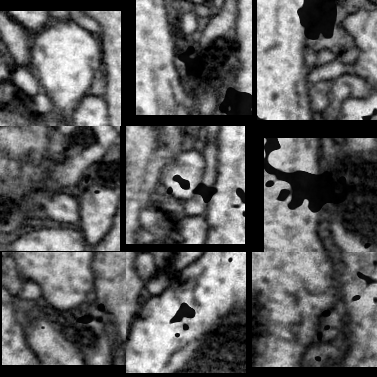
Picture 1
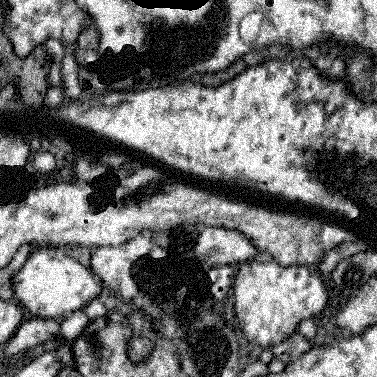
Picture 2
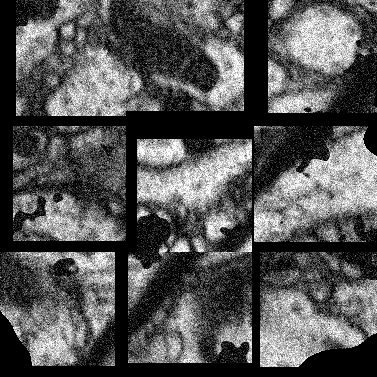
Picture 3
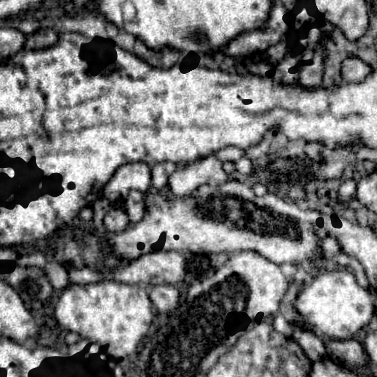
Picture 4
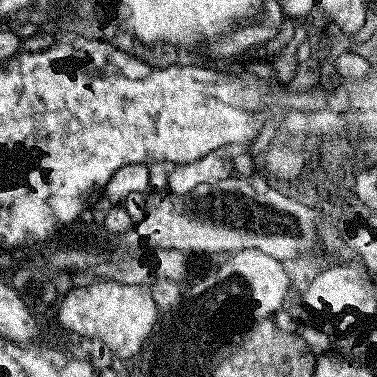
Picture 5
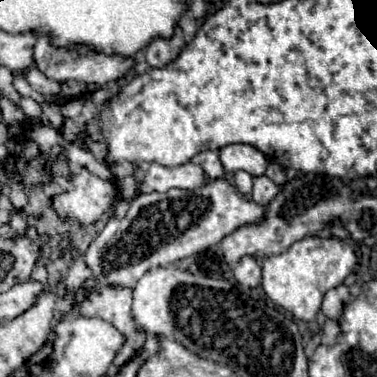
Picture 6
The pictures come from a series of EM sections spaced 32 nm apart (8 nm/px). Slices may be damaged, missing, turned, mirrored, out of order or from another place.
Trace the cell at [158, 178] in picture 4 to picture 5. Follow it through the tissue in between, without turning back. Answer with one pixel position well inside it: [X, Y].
[159, 173]

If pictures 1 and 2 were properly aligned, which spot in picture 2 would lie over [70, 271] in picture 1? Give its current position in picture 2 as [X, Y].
[289, 288]

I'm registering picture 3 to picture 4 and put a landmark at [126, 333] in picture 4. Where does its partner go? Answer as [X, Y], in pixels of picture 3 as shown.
[104, 68]

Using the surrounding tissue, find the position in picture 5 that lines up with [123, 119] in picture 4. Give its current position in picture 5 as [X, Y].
[121, 121]

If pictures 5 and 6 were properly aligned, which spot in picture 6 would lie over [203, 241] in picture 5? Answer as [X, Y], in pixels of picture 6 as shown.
[194, 242]

